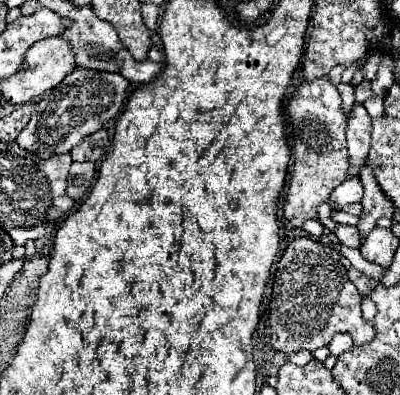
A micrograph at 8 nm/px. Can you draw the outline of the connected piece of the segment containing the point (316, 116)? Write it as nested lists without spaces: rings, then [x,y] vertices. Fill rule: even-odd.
[[[328,75],[302,83],[288,103],[288,127],[286,133],[292,137],[294,167],[290,171],[284,217],[294,225],[302,227],[308,219],[318,219],[318,205],[330,201],[330,193],[346,179],[350,169],[350,157],[346,149],[346,115],[342,113],[342,97],[330,83]]]

